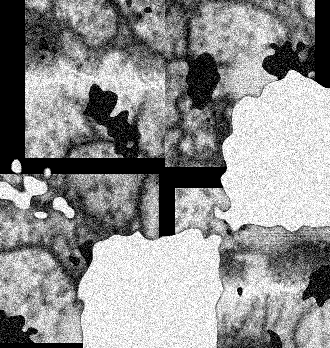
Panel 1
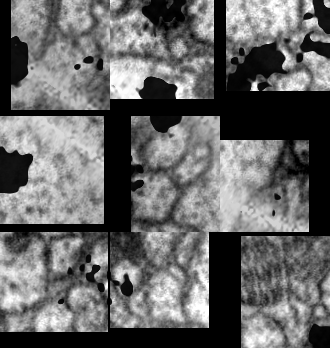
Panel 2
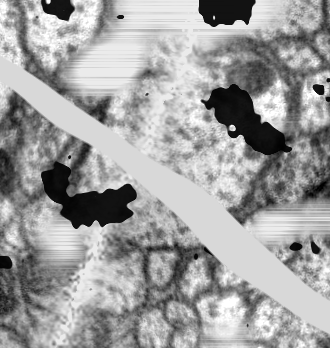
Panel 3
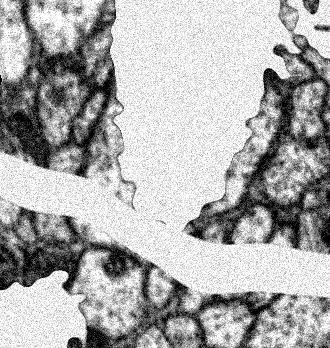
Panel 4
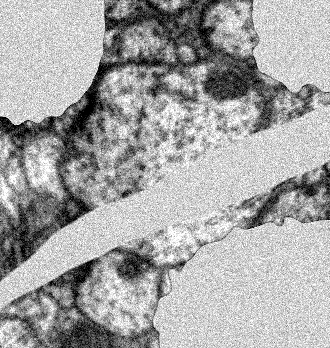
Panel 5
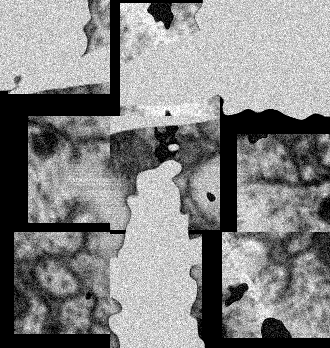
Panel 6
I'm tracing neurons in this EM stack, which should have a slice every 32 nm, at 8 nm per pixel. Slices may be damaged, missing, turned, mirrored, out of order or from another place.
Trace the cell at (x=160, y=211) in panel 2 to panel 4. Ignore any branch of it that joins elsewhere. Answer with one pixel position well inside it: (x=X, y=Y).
(x=227, y=324)

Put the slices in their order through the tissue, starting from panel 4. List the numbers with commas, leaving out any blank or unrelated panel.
4, 5, 3, 2, 6, 1

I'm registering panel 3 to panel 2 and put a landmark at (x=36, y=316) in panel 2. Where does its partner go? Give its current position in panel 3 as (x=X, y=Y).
(x=137, y=320)

